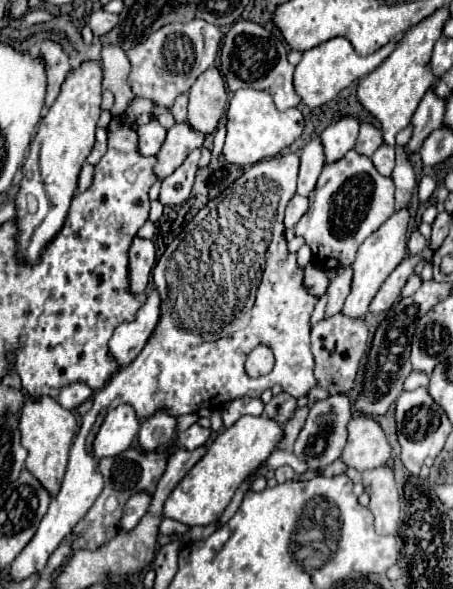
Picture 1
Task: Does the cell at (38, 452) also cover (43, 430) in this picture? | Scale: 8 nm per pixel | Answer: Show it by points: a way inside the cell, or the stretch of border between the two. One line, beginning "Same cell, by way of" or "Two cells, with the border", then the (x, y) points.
Same cell, by way of (44, 449)

